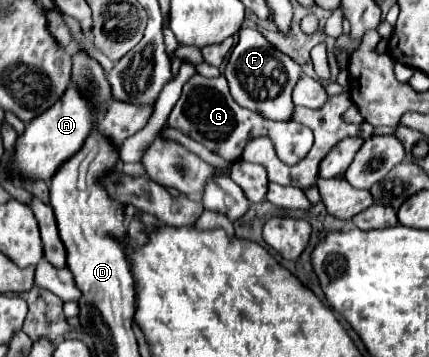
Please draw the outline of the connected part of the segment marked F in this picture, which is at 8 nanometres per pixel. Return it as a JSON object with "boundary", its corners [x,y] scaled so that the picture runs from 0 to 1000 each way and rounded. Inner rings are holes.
{"boundary":[[[562,81],[557,87],[557,120],[548,126],[548,137],[534,160],[534,176],[524,188],[524,216],[534,227],[543,277],[562,300],[594,311],[636,339],[674,339],[678,333],[678,322],[688,311],[678,266],[683,266],[692,227],[702,221],[702,188],[674,154],[664,154],[646,132],[636,132],[599,81]],[[627,221],[646,227],[646,238],[655,244],[646,272],[622,272],[622,255],[632,249],[622,232]]]}

